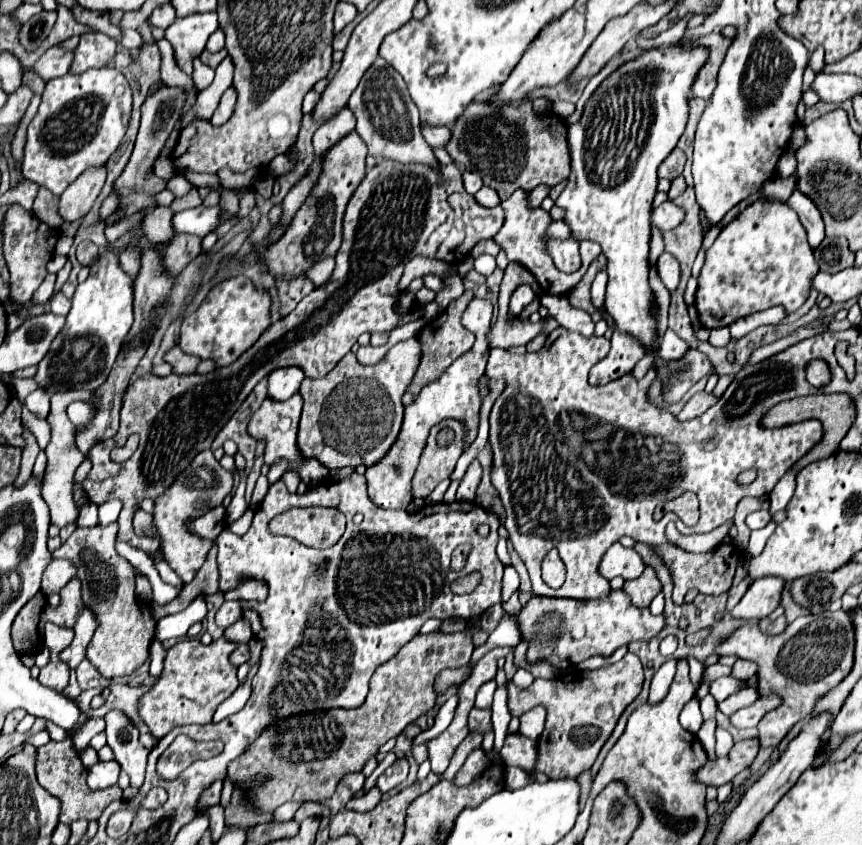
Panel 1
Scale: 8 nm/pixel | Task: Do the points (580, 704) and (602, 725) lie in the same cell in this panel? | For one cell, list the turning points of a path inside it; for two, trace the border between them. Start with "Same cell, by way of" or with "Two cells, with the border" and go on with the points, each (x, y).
Same cell, by way of (598, 722)

